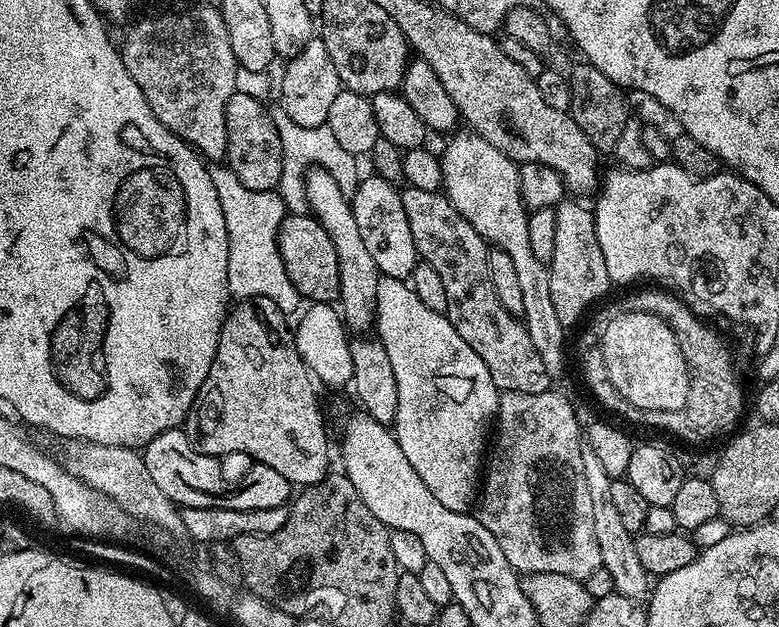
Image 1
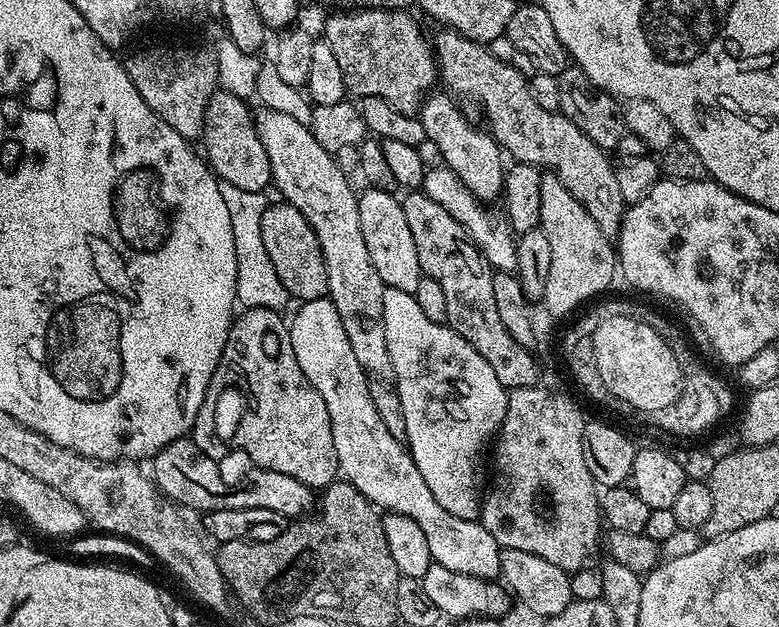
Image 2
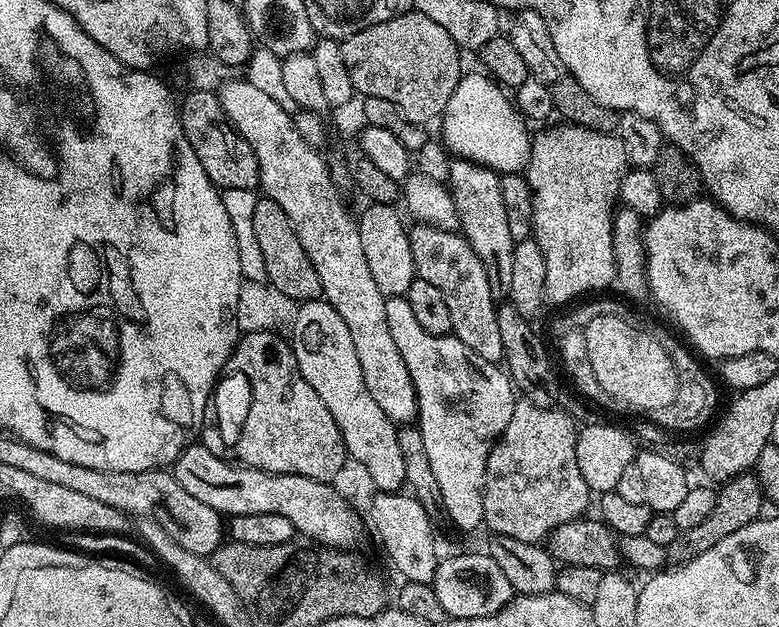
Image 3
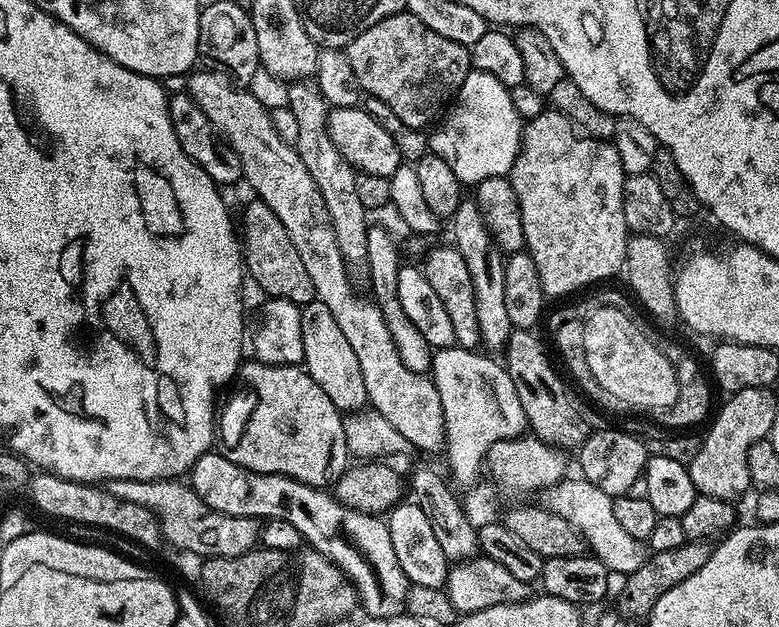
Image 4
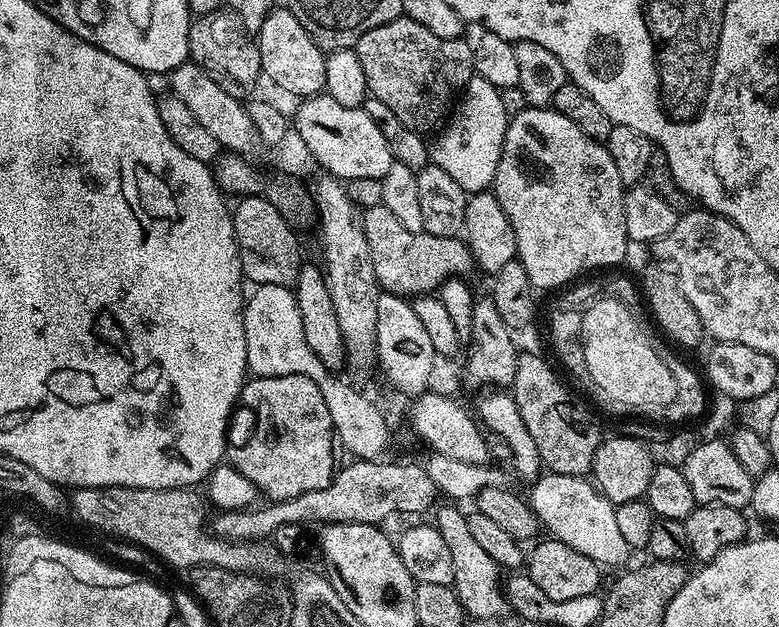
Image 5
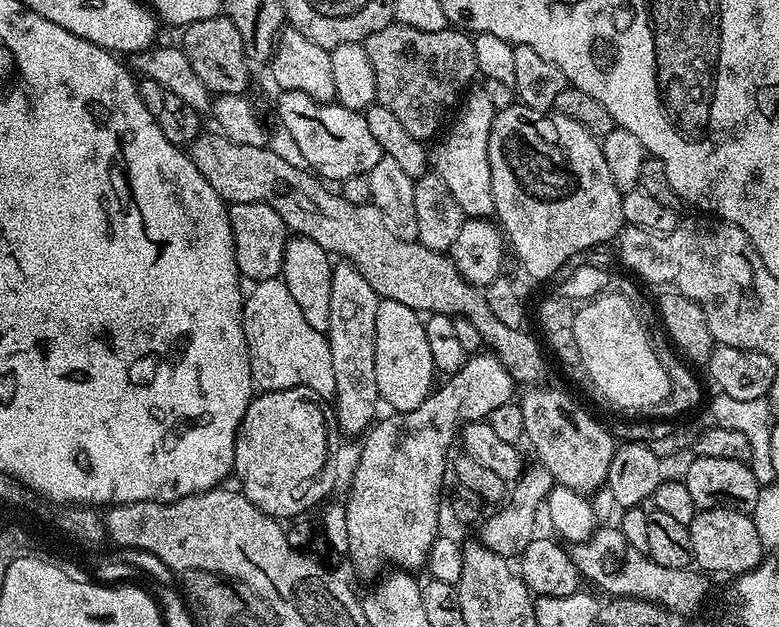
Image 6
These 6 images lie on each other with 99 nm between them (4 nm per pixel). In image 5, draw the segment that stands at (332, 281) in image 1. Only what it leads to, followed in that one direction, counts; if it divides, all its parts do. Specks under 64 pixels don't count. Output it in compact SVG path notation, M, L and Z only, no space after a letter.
M245 196L231 209L232 225L240 255L240 271L249 285L292 288L302 267L300 244L293 225L264 196Z

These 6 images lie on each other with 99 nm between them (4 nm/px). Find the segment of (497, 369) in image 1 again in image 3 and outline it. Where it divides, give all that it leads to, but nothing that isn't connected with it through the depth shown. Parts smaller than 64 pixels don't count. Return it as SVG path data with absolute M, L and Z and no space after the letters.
M416 222L408 228L408 237L410 254L414 254L417 277L438 286L439 292L444 295L446 306L450 309L451 335L457 336L463 344L470 346L470 350L474 350L478 358L486 358L486 362L491 364L500 364L505 355L502 334L498 331L498 300L490 290L490 278L486 278L486 266L482 266L482 258L474 254L470 242L459 231L438 230L438 226Z

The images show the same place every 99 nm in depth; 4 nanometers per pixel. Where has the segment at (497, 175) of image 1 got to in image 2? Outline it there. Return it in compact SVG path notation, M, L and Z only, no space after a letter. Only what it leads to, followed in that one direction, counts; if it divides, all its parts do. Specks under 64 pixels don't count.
M432 166L424 173L424 183L422 191L434 198L438 206L445 208L454 217L454 222L466 230L466 234L478 245L480 252L498 272L515 272L518 266L518 250L516 249L517 237L511 228L508 227L507 219L503 215L495 216L492 212L487 212L485 201L478 199L454 174L454 170L443 166Z

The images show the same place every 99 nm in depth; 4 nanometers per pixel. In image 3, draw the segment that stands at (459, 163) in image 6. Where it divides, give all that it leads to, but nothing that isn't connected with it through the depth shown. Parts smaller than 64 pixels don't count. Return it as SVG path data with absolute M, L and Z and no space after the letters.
M483 71L461 75L454 94L450 94L450 102L446 102L446 110L438 121L438 127L442 143L453 157L481 164L501 174L523 173L528 167L532 153L529 125L509 93Z

